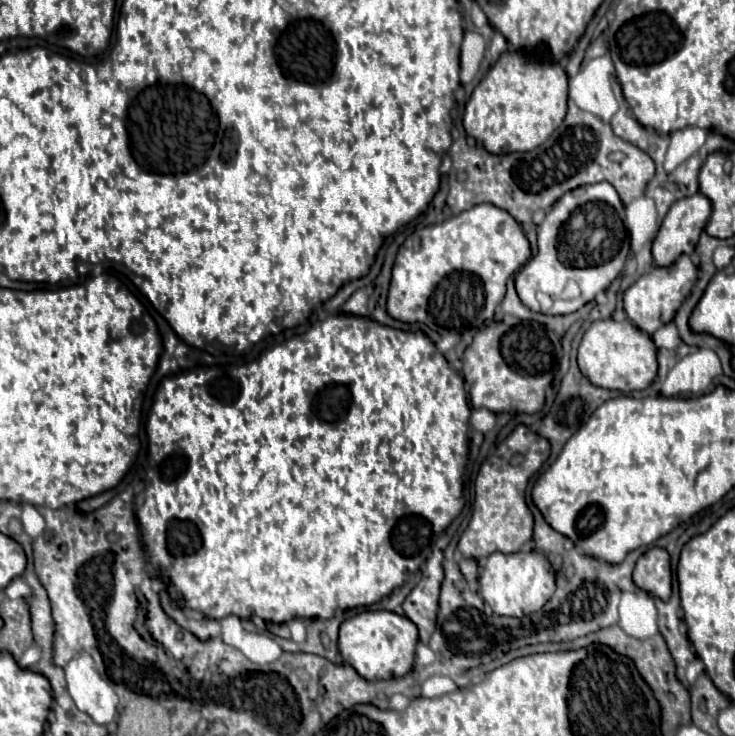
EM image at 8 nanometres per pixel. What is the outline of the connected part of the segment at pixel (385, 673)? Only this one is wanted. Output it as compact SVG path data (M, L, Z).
M362 611L340 625L340 655L346 665L354 667L366 681L386 681L404 677L414 663L414 649L418 641L416 625L396 613Z

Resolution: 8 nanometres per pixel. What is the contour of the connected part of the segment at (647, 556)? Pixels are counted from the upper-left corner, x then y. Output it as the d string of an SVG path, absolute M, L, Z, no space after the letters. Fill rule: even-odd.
M652 547L650 551L646 551L638 559L632 579L642 591L652 593L662 601L668 601L668 597L672 595L672 573L668 553L660 547Z

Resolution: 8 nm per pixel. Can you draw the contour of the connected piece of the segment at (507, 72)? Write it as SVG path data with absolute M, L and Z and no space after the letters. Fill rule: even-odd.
M506 51L478 83L464 109L464 129L488 153L532 151L564 121L568 77L556 63L538 63L524 51Z

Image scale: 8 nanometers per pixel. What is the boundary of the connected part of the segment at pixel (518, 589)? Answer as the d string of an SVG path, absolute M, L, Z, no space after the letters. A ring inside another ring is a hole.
M536 551L530 553L492 553L480 573L480 595L496 615L522 617L540 611L554 593L554 569L548 559Z

